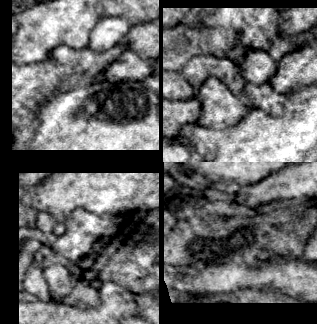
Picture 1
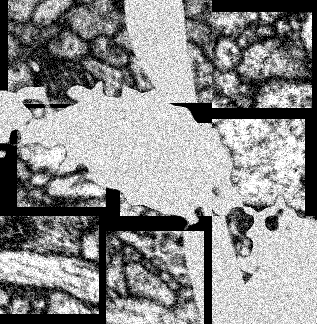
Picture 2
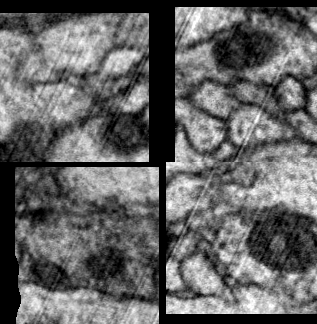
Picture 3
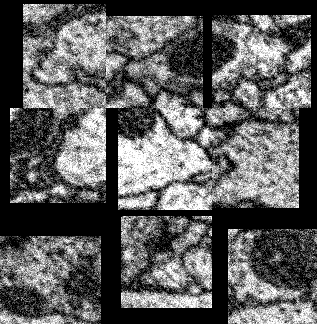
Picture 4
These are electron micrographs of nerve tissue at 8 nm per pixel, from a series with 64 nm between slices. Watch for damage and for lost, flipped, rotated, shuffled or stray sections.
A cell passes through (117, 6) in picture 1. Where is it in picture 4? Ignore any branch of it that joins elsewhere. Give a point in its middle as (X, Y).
(142, 20)

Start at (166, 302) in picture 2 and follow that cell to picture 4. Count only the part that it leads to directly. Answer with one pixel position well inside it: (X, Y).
(199, 262)

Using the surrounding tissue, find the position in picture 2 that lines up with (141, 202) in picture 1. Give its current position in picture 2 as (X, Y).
(259, 202)

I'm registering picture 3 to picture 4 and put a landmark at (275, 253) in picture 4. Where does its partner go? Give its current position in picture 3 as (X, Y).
(273, 235)

